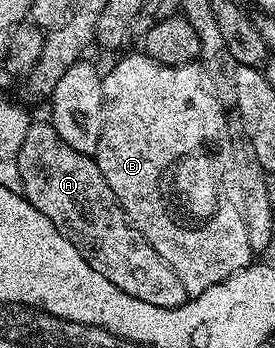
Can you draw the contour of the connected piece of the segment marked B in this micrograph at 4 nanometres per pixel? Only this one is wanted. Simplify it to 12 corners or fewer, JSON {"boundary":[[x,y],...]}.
{"boundary":[[127,54],[94,152],[189,296],[252,265],[202,65]]}

